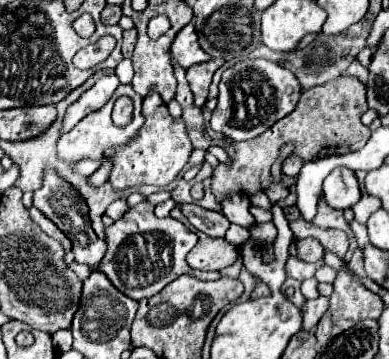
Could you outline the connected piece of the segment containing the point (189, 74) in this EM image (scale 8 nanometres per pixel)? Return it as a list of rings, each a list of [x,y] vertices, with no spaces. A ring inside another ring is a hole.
[[[210,59],[206,63],[198,63],[198,65],[192,65],[186,69],[186,79],[188,79],[188,85],[194,93],[194,105],[196,107],[202,107],[206,103],[206,97],[208,97],[208,87],[210,87],[210,81],[212,81],[212,75],[218,67],[222,67],[224,61],[216,61],[216,59]]]

